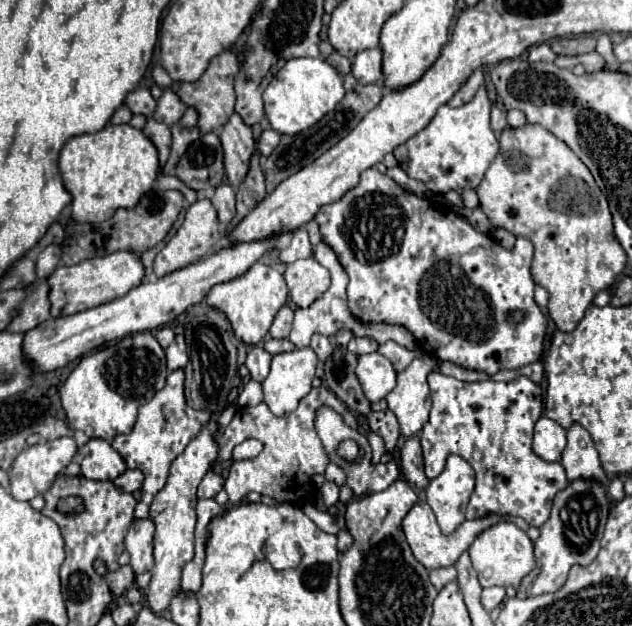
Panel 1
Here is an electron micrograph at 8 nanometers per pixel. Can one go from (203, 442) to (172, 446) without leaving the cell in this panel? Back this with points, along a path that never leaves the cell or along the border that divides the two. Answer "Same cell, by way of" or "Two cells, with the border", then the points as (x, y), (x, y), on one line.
Two cells, with the border (149, 517), (149, 510), (155, 496), (165, 487), (171, 462), (197, 436), (203, 424), (212, 419)

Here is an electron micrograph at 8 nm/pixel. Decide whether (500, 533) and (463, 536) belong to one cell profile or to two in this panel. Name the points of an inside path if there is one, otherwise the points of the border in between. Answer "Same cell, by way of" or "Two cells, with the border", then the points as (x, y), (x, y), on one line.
Two cells, with the border (468, 551), (475, 538), (483, 530), (506, 520)

